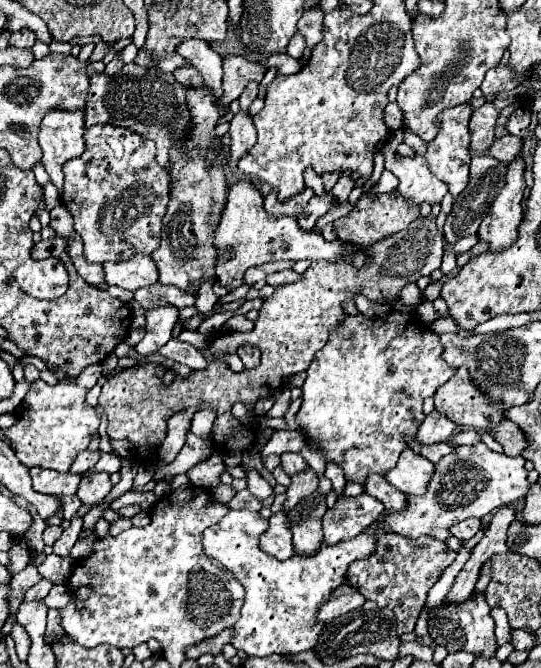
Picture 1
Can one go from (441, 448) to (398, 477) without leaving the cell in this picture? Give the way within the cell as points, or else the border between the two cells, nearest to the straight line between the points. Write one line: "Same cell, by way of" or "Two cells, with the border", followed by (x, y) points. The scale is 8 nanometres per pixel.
Two cells, with the border (408, 447), (411, 450), (413, 450), (415, 454), (418, 454), (419, 456), (423, 456), (423, 458), (430, 460), (434, 465)

